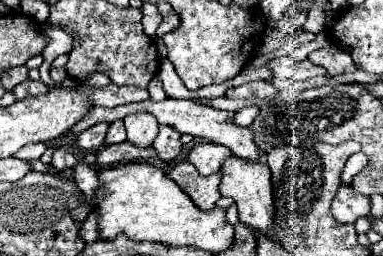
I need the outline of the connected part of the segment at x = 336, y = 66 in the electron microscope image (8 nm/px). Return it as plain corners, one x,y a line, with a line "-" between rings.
333,45
309,53
309,61
317,63
317,65
323,65
323,67
327,69
327,75
329,75
329,77
349,75
349,73
355,73
355,71
359,69
357,63
351,59
351,55
333,51

